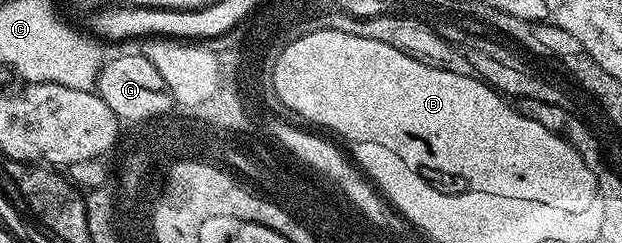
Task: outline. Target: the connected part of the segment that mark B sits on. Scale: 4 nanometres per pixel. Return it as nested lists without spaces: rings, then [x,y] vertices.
[[[317,27],[313,34],[295,38],[279,55],[274,67],[274,87],[281,105],[285,104],[291,112],[298,113],[303,120],[310,121],[313,125],[322,125],[323,128],[338,133],[338,138],[352,137],[368,139],[368,141],[382,141],[383,143],[385,141],[423,141],[423,143],[427,143],[431,161],[435,165],[443,165],[441,171],[443,171],[445,179],[449,179],[449,171],[451,171],[451,179],[455,179],[459,187],[487,189],[492,193],[534,198],[539,202],[546,202],[548,205],[560,206],[561,209],[570,210],[572,213],[587,211],[590,206],[590,198],[595,192],[593,177],[589,177],[589,173],[585,173],[585,165],[581,165],[579,155],[571,152],[569,142],[557,133],[547,131],[547,127],[535,123],[535,119],[527,119],[521,115],[496,89],[492,89],[478,78],[468,78],[465,75],[437,70],[436,67],[426,65],[423,61],[417,61],[414,57],[403,55],[403,51],[395,51],[395,47],[387,47],[387,43],[375,43],[375,39],[363,39],[359,35]]]

